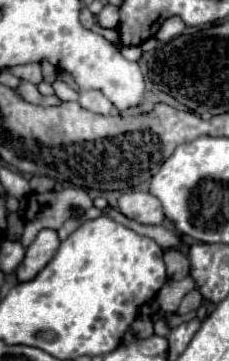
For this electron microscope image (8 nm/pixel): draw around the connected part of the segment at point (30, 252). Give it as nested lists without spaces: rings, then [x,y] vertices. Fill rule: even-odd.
[[[42,229],[36,239],[30,243],[30,247],[26,247],[26,257],[22,261],[22,265],[18,267],[18,281],[26,281],[26,279],[34,279],[34,275],[46,267],[46,263],[52,259],[52,255],[56,253],[60,245],[58,233],[54,229]]]

